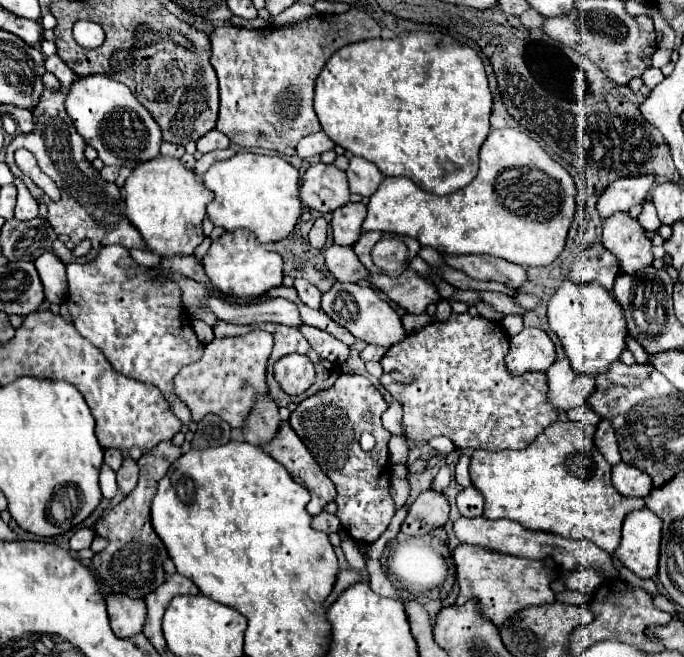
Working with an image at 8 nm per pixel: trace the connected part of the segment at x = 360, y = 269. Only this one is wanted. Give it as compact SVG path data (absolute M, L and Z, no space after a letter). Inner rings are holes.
M329 246L325 250L325 264L339 282L359 282L369 280L371 276L371 272L359 262L353 248L349 246Z

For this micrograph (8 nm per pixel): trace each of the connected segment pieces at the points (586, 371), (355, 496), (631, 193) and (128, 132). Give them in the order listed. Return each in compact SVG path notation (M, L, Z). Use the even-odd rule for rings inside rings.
M565 280L549 300L549 326L559 336L571 368L583 376L597 376L619 360L625 350L627 326L619 302L601 284L575 284Z
M341 374L333 388L317 392L297 404L289 418L289 424L337 488L335 516L341 520L341 526L351 538L365 540L365 544L375 542L387 530L395 514L395 502L389 494L391 470L387 464L387 442L391 434L381 426L381 414L385 410L387 402L369 378ZM365 430L377 440L373 452L363 452L359 446L359 436Z
M629 176L615 180L605 188L597 202L599 216L609 218L615 212L627 212L631 206L641 204L647 198L653 182L655 176Z
M109 76L77 78L67 92L65 108L77 132L99 152L99 158L105 162L105 166L135 168L137 164L159 154L159 124L155 124L155 118L143 110L143 106L139 106L139 100L125 84L119 84Z

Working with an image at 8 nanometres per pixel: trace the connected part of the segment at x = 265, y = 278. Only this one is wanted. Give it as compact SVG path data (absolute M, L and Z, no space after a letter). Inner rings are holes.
M247 230L223 232L217 240L211 242L207 254L203 256L203 268L209 280L223 292L231 296L249 296L259 298L267 290L283 282L283 260L277 252L267 250L255 234Z

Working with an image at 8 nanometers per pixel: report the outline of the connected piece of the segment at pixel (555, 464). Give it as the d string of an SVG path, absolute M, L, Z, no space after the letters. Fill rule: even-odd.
M553 422L539 434L529 448L525 450L503 450L503 452L487 452L487 450L473 450L469 474L473 486L485 498L485 512L483 516L489 520L507 518L519 522L525 530L549 532L563 538L577 538L589 540L597 544L601 550L613 554L621 540L621 524L623 518L633 512L645 508L643 498L625 498L621 496L611 484L611 466L603 458L603 454L595 448L593 434L595 426L581 424L581 422Z

